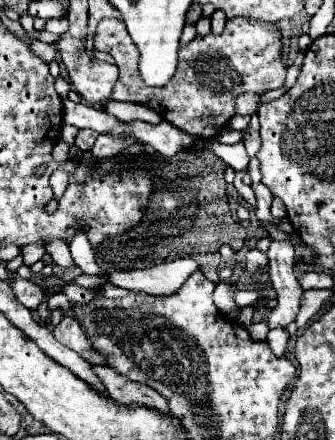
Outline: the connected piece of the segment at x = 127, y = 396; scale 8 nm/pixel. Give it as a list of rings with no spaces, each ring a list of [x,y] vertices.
[[[93,366],[93,372],[99,376],[107,394],[111,398],[115,398],[117,402],[139,402],[143,406],[151,406],[151,408],[169,412],[167,400],[163,396],[159,396],[151,386],[131,382],[129,378],[121,376],[111,366]]]

